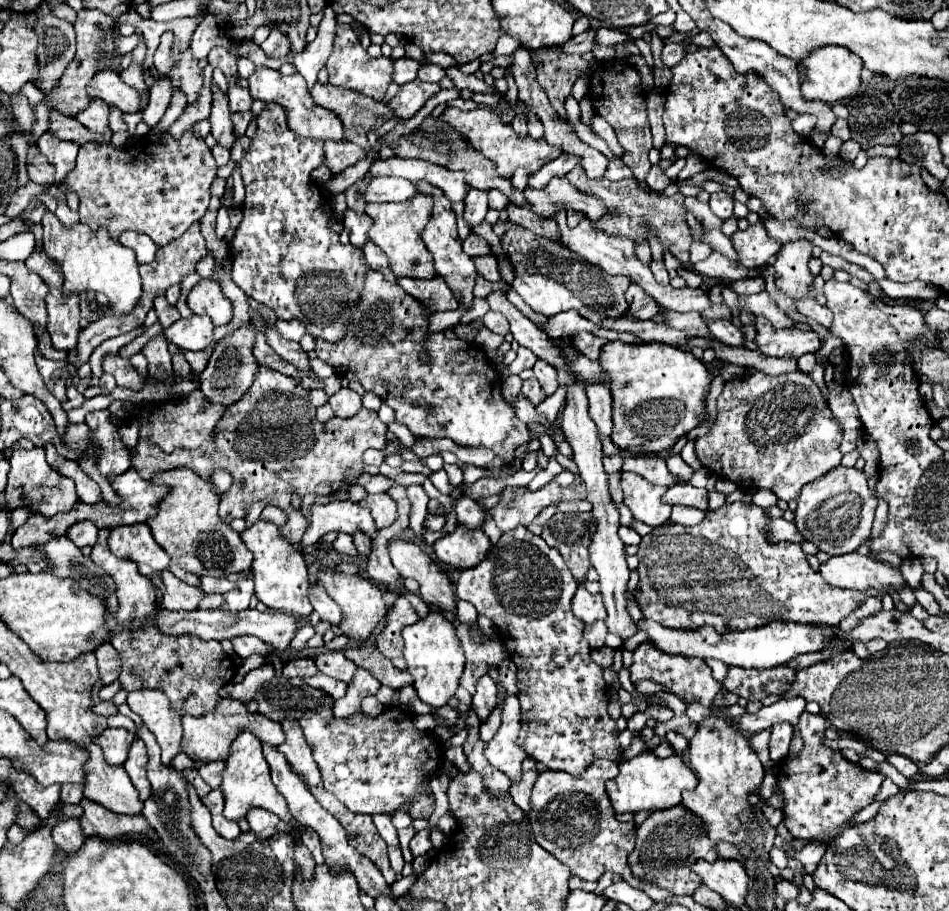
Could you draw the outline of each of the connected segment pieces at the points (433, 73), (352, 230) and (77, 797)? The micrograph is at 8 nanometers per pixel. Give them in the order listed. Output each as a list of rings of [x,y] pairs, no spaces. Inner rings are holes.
[[[430,64],[430,66],[422,66],[418,70],[418,78],[424,82],[440,82],[446,76],[446,68],[438,66],[438,64]]]
[[[348,210],[344,216],[344,228],[350,234],[350,244],[356,248],[362,248],[368,242],[370,226],[372,226],[372,218],[368,214],[356,214]]]
[[[64,784],[60,798],[64,804],[78,804],[82,800],[82,784]]]

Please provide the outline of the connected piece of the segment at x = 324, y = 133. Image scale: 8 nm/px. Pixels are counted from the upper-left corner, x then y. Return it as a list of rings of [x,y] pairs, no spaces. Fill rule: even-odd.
[[[256,66],[254,74],[248,78],[248,90],[250,90],[250,96],[254,100],[276,102],[276,104],[284,106],[290,128],[294,128],[296,134],[302,134],[302,136],[308,136],[308,138],[322,138],[322,140],[328,140],[328,138],[330,140],[344,140],[344,128],[342,128],[342,122],[338,120],[338,116],[332,114],[330,110],[314,104],[312,96],[306,90],[306,80],[298,72],[290,74],[290,76],[282,76],[276,70]]]

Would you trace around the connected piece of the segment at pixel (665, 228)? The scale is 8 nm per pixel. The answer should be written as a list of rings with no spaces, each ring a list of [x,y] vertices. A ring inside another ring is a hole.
[[[576,166],[568,176],[566,176],[578,190],[594,194],[596,198],[600,198],[606,206],[616,208],[618,216],[604,216],[598,222],[594,222],[594,226],[602,232],[608,234],[622,234],[630,240],[634,238],[646,238],[646,230],[640,224],[640,218],[646,218],[650,222],[650,226],[658,232],[660,242],[682,262],[688,262],[690,256],[690,244],[692,244],[692,236],[690,236],[690,228],[686,224],[686,208],[684,208],[684,196],[678,192],[674,196],[658,196],[658,194],[648,194],[640,188],[640,184],[634,178],[628,180],[620,180],[620,182],[610,182],[606,178],[600,180],[590,180],[586,176],[586,172]]]

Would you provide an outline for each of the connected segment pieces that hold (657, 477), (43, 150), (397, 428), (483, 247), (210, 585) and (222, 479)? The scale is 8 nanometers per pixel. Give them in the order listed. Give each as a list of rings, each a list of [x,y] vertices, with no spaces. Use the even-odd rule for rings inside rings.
[[[626,456],[622,470],[646,476],[656,486],[668,488],[676,484],[676,478],[666,468],[666,460],[662,456]]]
[[[42,134],[36,142],[42,156],[48,158],[48,162],[54,166],[54,184],[60,184],[68,172],[76,166],[76,154],[80,146],[74,146],[74,142],[58,142],[58,138],[50,138],[50,134]]]
[[[396,421],[388,425],[388,431],[394,433],[399,441],[406,447],[414,445],[416,438],[411,434],[408,428]]]
[[[470,232],[468,238],[462,244],[464,244],[464,252],[468,256],[472,256],[472,258],[474,256],[486,256],[486,254],[490,254],[490,244],[482,236],[478,236],[476,232]]]
[[[206,576],[206,578],[202,578],[202,586],[200,588],[204,592],[208,592],[208,594],[214,594],[214,592],[224,594],[228,590],[234,590],[236,584],[230,582],[230,580],[226,580],[226,578],[210,578],[210,576]]]
[[[215,470],[209,481],[215,486],[216,492],[221,496],[232,484],[232,477],[226,470]]]

